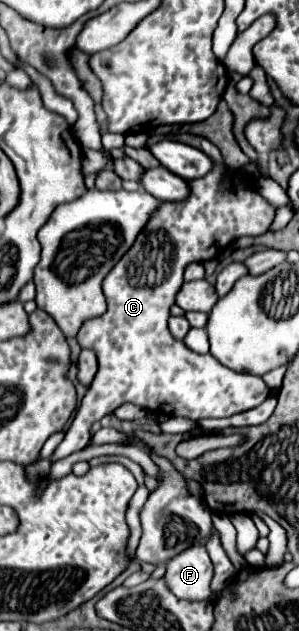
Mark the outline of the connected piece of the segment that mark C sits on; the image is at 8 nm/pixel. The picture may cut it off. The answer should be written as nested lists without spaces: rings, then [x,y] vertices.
[[[216,164],[214,172],[192,180],[190,182],[190,198],[182,202],[168,202],[160,204],[158,212],[150,222],[146,224],[142,236],[134,242],[130,252],[122,256],[122,260],[110,270],[110,274],[102,282],[102,290],[108,302],[108,310],[102,316],[90,318],[82,324],[82,328],[76,334],[76,340],[80,348],[94,350],[98,356],[98,372],[94,382],[90,384],[82,406],[76,412],[76,418],[72,426],[68,428],[62,444],[56,448],[52,454],[52,462],[60,460],[76,450],[82,450],[90,442],[90,426],[100,420],[102,416],[114,412],[118,406],[132,402],[144,410],[152,410],[164,416],[182,416],[190,420],[200,420],[200,418],[226,418],[250,408],[256,408],[270,396],[270,388],[266,382],[258,376],[252,374],[238,374],[226,366],[222,366],[212,354],[198,354],[190,350],[184,342],[174,340],[174,336],[168,330],[168,318],[170,318],[170,308],[176,302],[176,294],[182,288],[184,280],[184,268],[190,262],[206,262],[214,256],[219,256],[223,250],[227,249],[232,240],[240,236],[258,236],[270,230],[272,220],[276,210],[256,192],[256,180],[254,180],[254,190],[252,190],[252,180],[246,174],[232,172],[232,184],[228,190],[220,190],[220,180],[222,180],[224,170]]]

